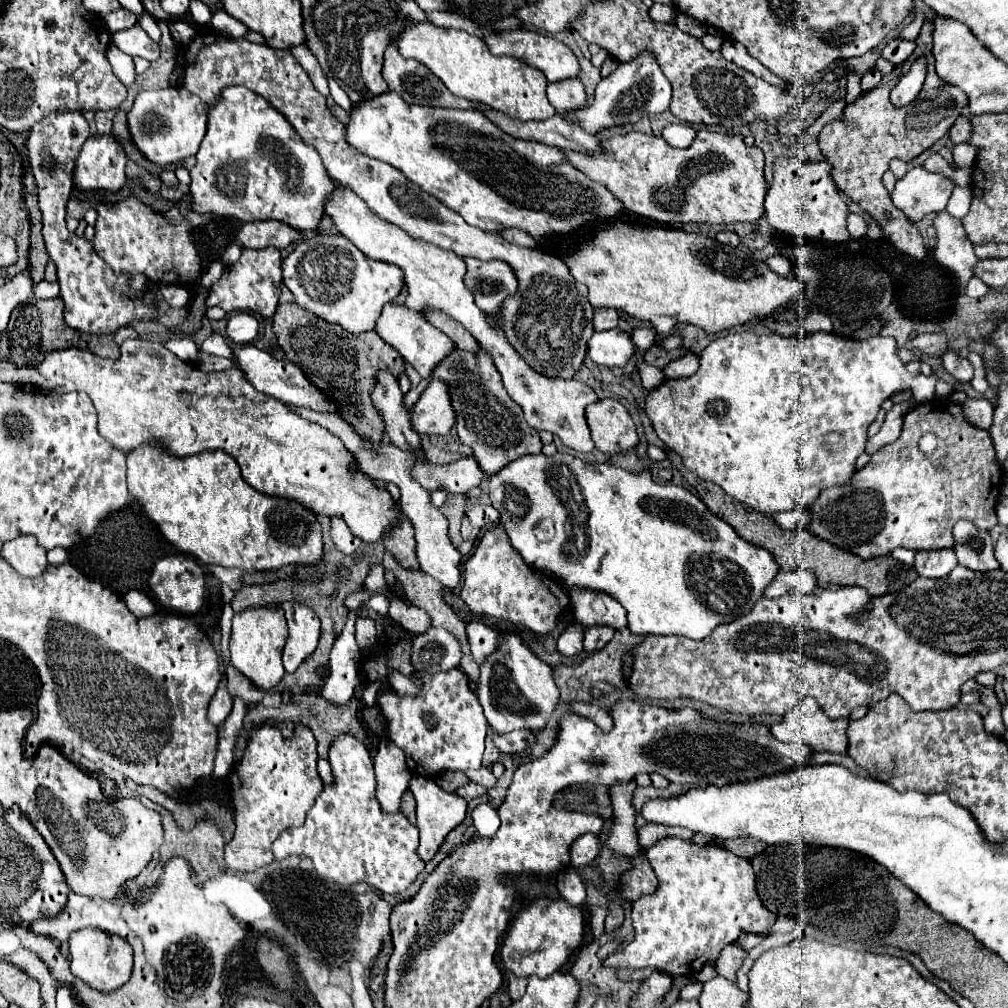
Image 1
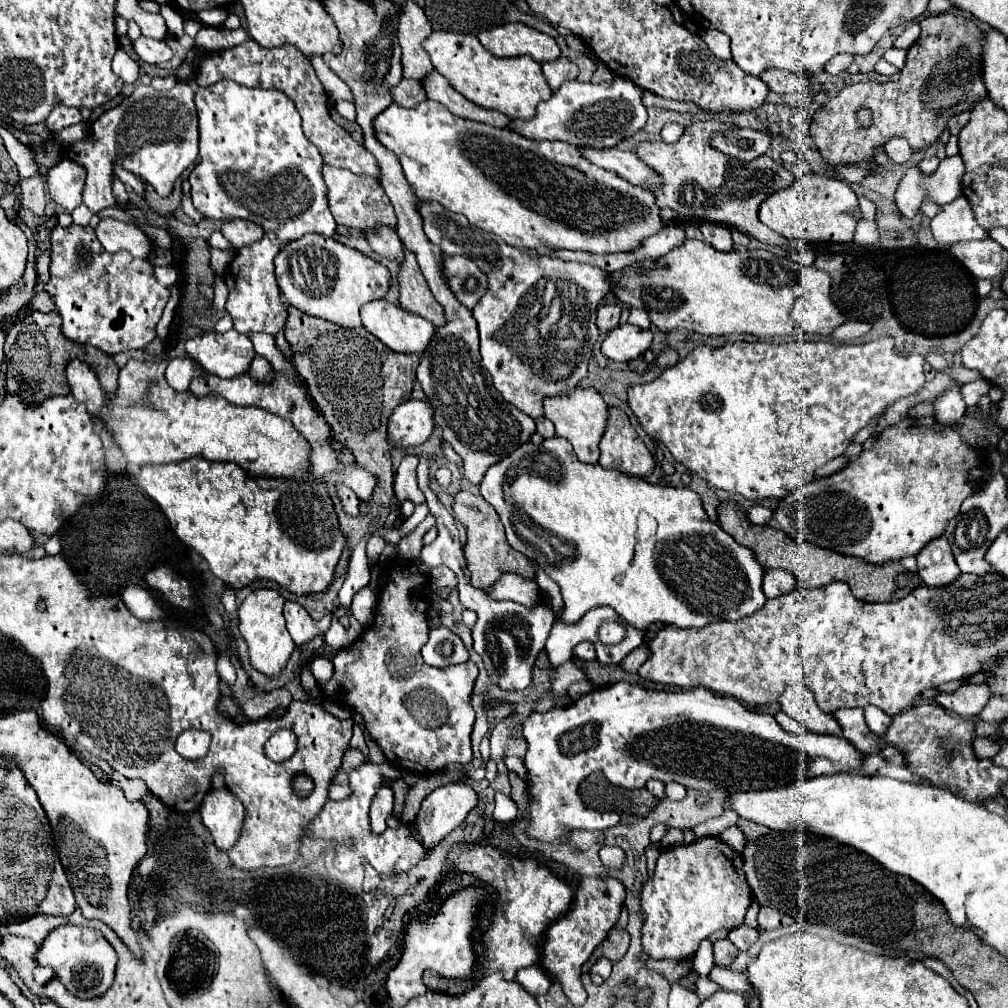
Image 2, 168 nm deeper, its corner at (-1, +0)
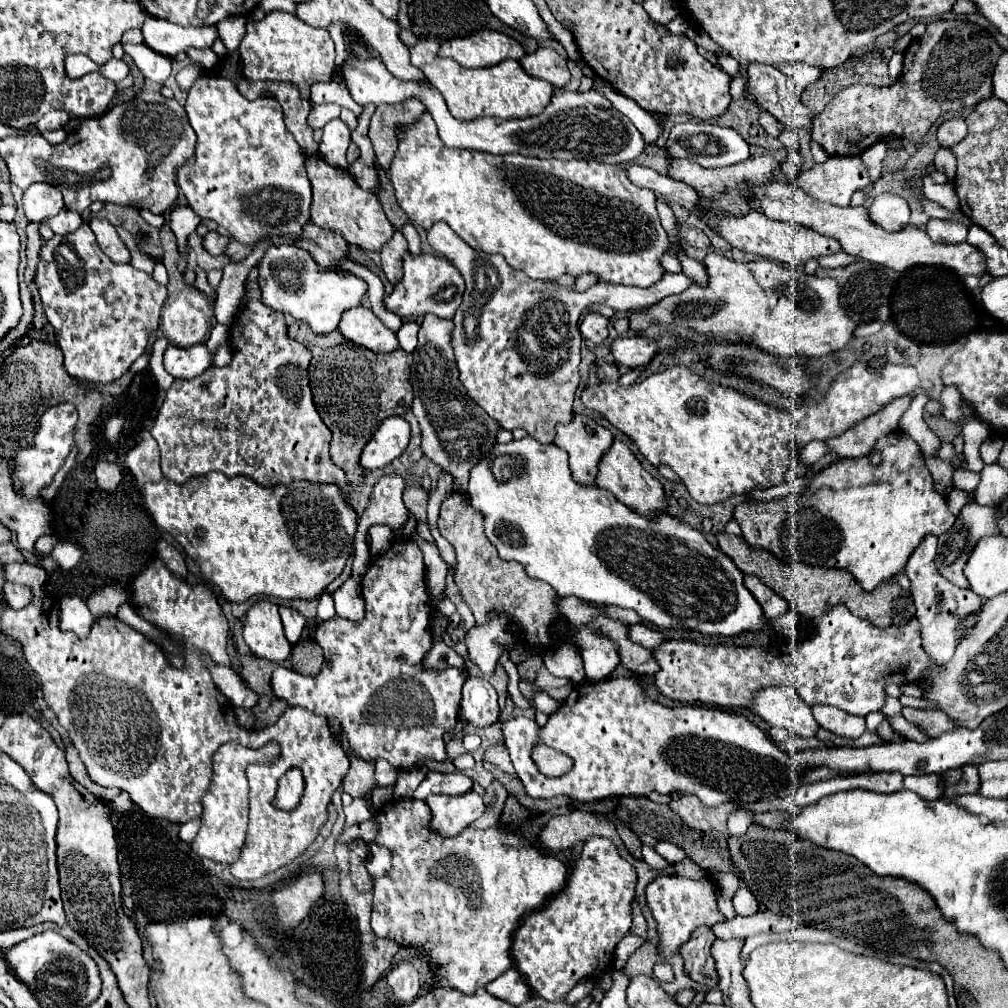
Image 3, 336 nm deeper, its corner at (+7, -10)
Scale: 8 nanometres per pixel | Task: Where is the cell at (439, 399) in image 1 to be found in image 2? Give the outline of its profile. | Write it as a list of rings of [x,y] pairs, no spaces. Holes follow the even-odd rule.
[[[407,400],[389,416],[389,442],[401,450],[421,446],[431,436],[433,428],[435,422],[429,402]]]

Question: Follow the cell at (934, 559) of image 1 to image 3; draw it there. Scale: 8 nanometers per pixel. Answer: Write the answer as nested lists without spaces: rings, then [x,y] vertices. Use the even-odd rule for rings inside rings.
[[[925,536],[925,540],[911,554],[903,572],[911,580],[911,594],[917,608],[917,620],[921,624],[923,650],[941,666],[947,664],[955,654],[955,644],[957,644],[955,628],[965,616],[977,612],[983,600],[973,590],[957,588],[945,576],[939,574],[939,570],[935,568],[935,550],[937,550],[937,536]]]

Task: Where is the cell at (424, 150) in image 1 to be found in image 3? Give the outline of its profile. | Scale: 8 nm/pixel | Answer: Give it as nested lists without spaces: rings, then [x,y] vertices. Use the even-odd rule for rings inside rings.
[[[423,112],[421,118],[399,130],[397,134],[397,152],[391,160],[391,166],[387,170],[389,180],[395,188],[395,196],[397,202],[401,206],[401,210],[409,216],[409,220],[417,226],[421,226],[423,230],[429,230],[435,222],[445,220],[459,238],[463,238],[469,246],[479,248],[483,252],[497,252],[501,254],[509,266],[513,266],[515,270],[525,272],[529,278],[559,278],[561,274],[569,272],[569,274],[585,274],[585,272],[595,272],[599,276],[603,276],[605,282],[617,282],[617,284],[631,284],[631,286],[641,286],[647,288],[651,284],[655,284],[659,280],[659,276],[663,274],[663,268],[659,266],[659,258],[663,256],[663,252],[669,246],[667,240],[667,232],[663,230],[657,210],[655,210],[655,196],[653,192],[645,190],[645,188],[637,188],[633,184],[629,184],[629,178],[625,176],[621,166],[611,166],[611,164],[593,164],[587,160],[539,160],[539,158],[525,158],[521,154],[489,154],[489,152],[477,152],[477,150],[465,150],[465,148],[447,148],[439,134],[437,134],[437,126],[433,124],[433,118],[429,116],[429,112]]]

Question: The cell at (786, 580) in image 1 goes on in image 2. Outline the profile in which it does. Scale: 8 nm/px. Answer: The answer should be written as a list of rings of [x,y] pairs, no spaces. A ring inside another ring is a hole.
[[[765,570],[763,574],[763,592],[767,598],[777,598],[781,594],[793,592],[797,588],[797,580],[791,572],[785,570]]]

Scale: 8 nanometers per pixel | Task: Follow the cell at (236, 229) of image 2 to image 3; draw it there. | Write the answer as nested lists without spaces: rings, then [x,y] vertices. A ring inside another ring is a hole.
[[[209,232],[205,238],[203,238],[203,246],[209,254],[223,254],[225,248],[229,246],[229,236],[223,236],[219,232]]]

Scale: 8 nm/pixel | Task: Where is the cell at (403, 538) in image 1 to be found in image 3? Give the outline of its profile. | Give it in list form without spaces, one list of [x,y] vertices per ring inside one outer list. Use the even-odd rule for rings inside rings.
[[[293,322],[287,330],[287,336],[313,354],[309,364],[309,382],[313,392],[313,404],[333,432],[331,440],[331,458],[345,470],[351,484],[363,484],[365,470],[361,466],[361,452],[377,432],[379,424],[389,416],[403,416],[413,402],[413,388],[409,382],[411,354],[397,350],[389,356],[377,356],[369,348],[357,346],[341,332],[315,334],[307,324]]]

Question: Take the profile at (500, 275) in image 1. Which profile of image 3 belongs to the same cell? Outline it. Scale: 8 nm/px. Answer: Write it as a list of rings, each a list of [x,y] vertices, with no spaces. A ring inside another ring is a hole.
[[[407,254],[403,258],[403,268],[405,268],[403,282],[393,288],[391,296],[387,296],[383,300],[387,310],[391,310],[399,316],[419,316],[419,314],[427,314],[427,312],[433,312],[439,318],[455,316],[457,308],[461,306],[465,282],[463,282],[461,274],[453,266],[449,266],[449,262],[445,262],[445,258],[433,256],[433,254],[421,254],[421,256]]]

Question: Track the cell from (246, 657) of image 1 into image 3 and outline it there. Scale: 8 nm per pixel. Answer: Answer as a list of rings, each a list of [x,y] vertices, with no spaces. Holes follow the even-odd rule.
[[[257,602],[247,610],[243,640],[255,656],[271,662],[283,662],[291,654],[291,644],[285,640],[277,604],[273,602]]]

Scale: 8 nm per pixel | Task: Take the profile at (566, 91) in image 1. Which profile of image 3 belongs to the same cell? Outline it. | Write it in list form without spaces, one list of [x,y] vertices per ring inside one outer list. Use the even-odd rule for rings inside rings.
[[[537,48],[537,52],[527,54],[519,62],[529,76],[545,80],[553,84],[553,88],[563,88],[571,78],[567,62],[553,48]]]

